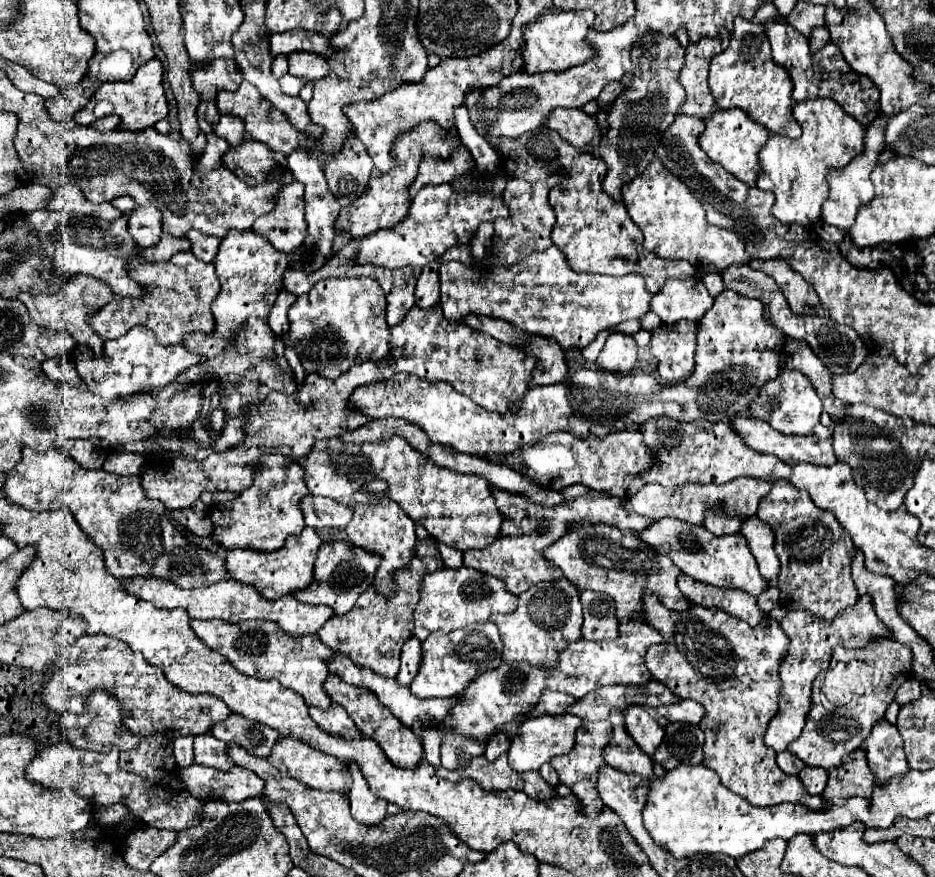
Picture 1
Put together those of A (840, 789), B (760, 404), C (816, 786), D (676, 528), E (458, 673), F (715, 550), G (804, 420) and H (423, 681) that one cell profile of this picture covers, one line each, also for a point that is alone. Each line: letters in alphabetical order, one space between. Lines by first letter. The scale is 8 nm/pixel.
A
B G
C
D F
E H

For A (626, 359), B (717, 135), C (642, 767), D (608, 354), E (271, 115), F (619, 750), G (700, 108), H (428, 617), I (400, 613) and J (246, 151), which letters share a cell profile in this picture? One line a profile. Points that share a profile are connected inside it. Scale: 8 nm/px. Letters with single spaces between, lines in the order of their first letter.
A D
B
C F
E
G
H
I
J

